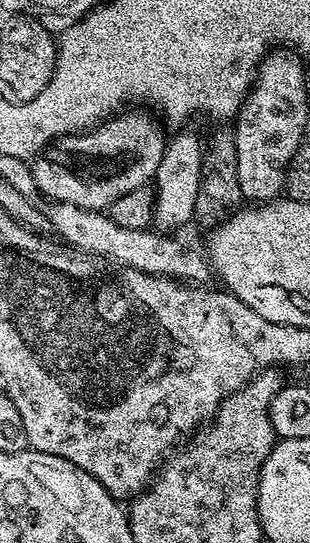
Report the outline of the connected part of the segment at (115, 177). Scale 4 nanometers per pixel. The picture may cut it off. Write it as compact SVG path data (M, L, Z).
M122 110L84 132L58 136L32 161L38 193L59 204L108 210L123 194L146 187L156 177L167 143L162 121L148 114L153 115Z

